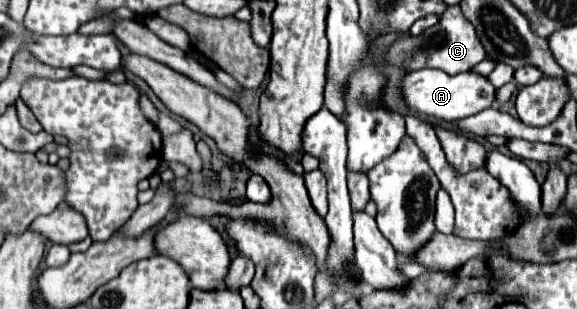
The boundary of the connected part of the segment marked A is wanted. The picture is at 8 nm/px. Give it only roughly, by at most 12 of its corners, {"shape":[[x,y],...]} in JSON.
{"shape":[[441,70],[401,80],[413,114],[447,120],[489,108],[485,76]]}

